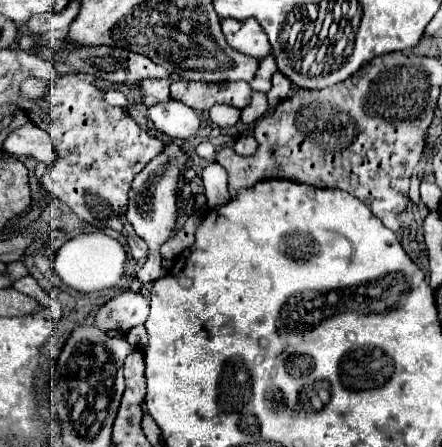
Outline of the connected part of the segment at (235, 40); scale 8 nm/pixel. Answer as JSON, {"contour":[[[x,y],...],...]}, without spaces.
{"contour":[[[256,18],[222,20],[222,32],[226,36],[226,42],[238,52],[256,56],[258,60],[270,52],[268,36]]]}

